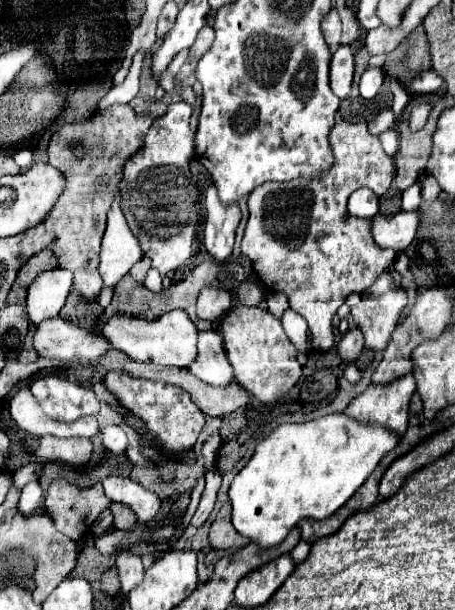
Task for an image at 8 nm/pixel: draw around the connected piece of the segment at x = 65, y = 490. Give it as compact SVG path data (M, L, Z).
M55 479L45 497L45 509L51 509L57 529L73 539L81 539L109 505L101 483L91 489L77 489L65 479Z

